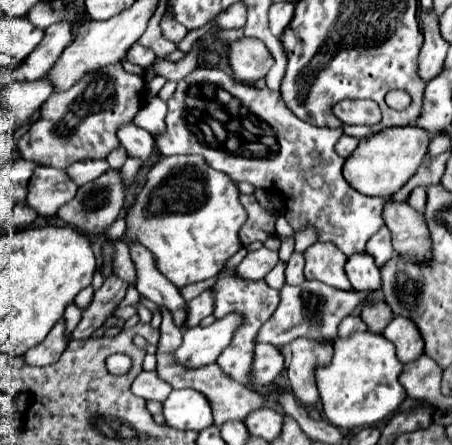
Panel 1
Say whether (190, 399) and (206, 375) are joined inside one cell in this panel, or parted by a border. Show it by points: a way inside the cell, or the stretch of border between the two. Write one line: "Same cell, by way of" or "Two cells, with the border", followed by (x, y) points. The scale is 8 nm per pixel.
Two cells, with the border (174, 389), (193, 388), (193, 390), (198, 390), (199, 392), (201, 392), (201, 394), (204, 394), (206, 396), (206, 399), (210, 402), (214, 423)

